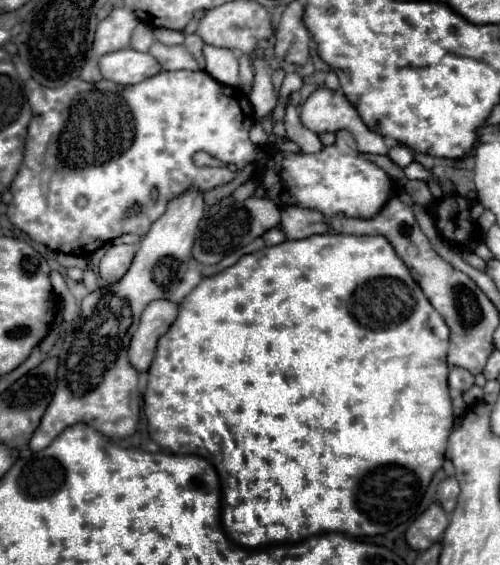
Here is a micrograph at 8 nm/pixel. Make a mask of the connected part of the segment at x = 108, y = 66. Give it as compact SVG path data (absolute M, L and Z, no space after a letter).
M134 49L102 55L98 59L98 67L104 79L114 81L118 85L136 85L160 73L160 65L150 53L140 53Z

